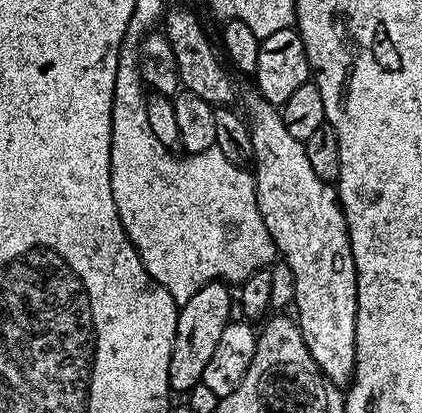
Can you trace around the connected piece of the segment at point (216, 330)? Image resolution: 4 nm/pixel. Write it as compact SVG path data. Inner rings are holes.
M223 281L207 283L179 308L168 370L168 385L173 392L187 393L201 383L202 373L210 362L218 340L222 338L222 329L226 329L234 315L234 295L228 291L231 291L229 284Z

